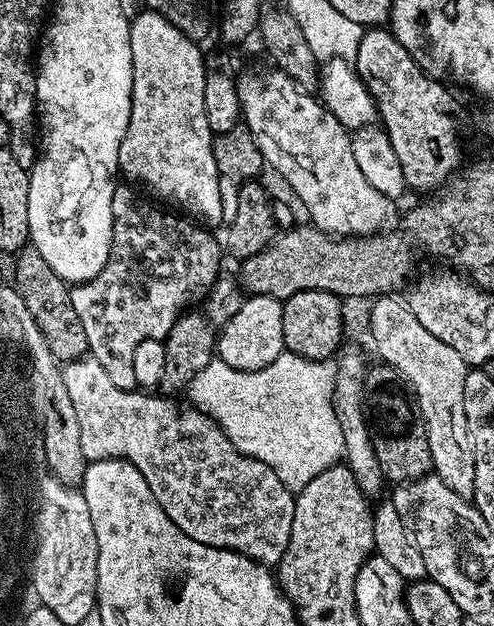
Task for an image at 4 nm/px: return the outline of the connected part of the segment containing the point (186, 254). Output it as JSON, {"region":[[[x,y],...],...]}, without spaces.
{"region":[[[117,184],[112,200],[112,246],[106,267],[102,267],[94,279],[70,289],[74,311],[78,311],[82,331],[86,331],[89,354],[105,368],[114,386],[128,392],[137,388],[134,352],[138,343],[146,343],[146,339],[164,341],[170,327],[174,327],[176,320],[191,306],[188,304],[195,297],[203,298],[222,273],[222,245],[217,234],[216,237],[212,234],[215,232],[183,216],[171,217],[159,209],[159,204],[153,203],[147,196],[139,197],[135,192],[139,193],[131,184]]]}

